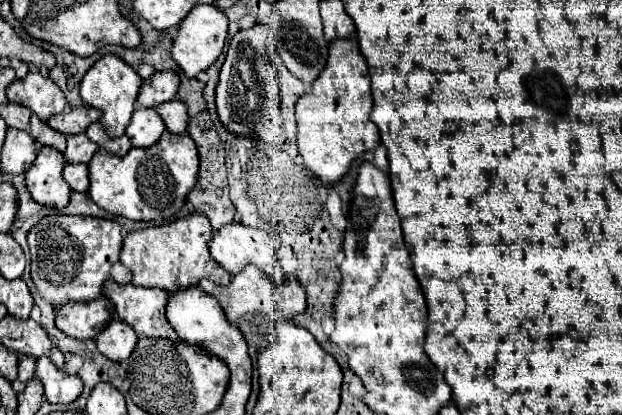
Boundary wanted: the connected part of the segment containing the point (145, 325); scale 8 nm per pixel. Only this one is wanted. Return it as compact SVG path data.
M106 281L102 285L102 295L114 303L118 319L128 323L138 333L138 337L176 337L172 325L166 319L166 291L136 285L118 287L114 281Z

